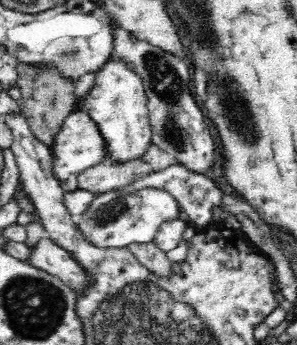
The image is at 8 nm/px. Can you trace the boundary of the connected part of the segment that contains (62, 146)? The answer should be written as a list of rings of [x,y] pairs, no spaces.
[[[82,110],[73,112],[63,123],[61,132],[57,134],[54,146],[54,165],[61,187],[65,192],[75,192],[78,189],[77,176],[90,166],[104,163],[112,158],[110,156],[106,138],[99,125],[91,119],[89,114]]]

